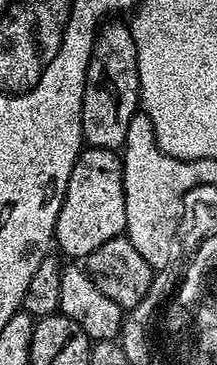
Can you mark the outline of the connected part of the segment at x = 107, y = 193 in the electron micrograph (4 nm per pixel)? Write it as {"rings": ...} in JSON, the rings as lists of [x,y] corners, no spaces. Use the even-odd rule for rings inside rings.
{"rings":[[[82,148],[75,167],[71,167],[71,179],[67,179],[63,207],[59,207],[59,219],[53,232],[56,248],[61,248],[60,252],[69,259],[88,258],[90,253],[103,247],[103,243],[122,236],[126,223],[121,157],[111,149]]]}

